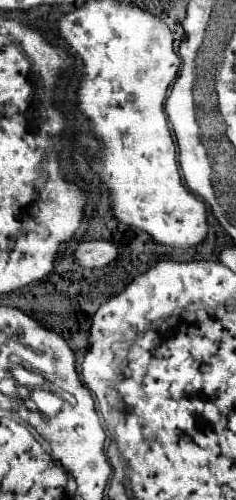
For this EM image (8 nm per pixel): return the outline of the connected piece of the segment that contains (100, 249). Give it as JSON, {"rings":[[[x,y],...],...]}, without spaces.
{"rings":[[[85,241],[79,243],[73,261],[87,269],[99,269],[117,257],[117,247],[113,241]]]}

